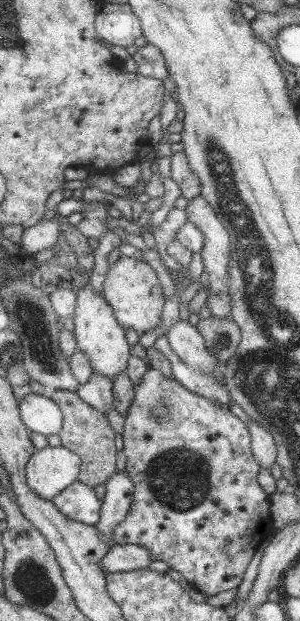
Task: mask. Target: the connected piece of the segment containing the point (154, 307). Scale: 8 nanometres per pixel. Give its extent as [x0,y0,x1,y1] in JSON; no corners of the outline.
[102,256,167,335]

